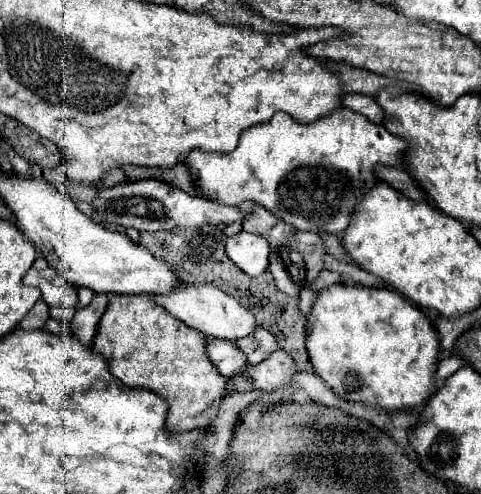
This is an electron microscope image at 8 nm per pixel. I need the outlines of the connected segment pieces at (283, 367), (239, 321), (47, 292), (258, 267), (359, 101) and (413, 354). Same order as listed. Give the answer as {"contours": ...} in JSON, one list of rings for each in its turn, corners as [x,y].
{"contours":[[[[284,350],[274,352],[272,356],[268,356],[262,364],[252,366],[252,376],[244,378],[240,376],[240,380],[228,380],[228,390],[264,390],[264,392],[274,392],[276,388],[284,388],[286,384],[290,384],[294,380],[294,376],[298,374],[298,366],[292,360],[292,356]]],[[[182,284],[180,288],[176,288],[176,292],[172,292],[172,296],[154,296],[154,300],[160,306],[164,306],[174,318],[178,318],[186,326],[202,332],[206,338],[236,342],[240,338],[254,334],[258,328],[256,316],[248,308],[244,308],[238,300],[234,300],[230,294],[218,290],[212,284],[200,284],[200,286]]],[[[36,260],[30,272],[24,276],[24,284],[38,288],[48,306],[72,308],[78,304],[78,292],[56,268],[52,268],[46,260]]],[[[242,230],[226,240],[226,254],[248,276],[260,276],[268,270],[270,244],[264,236]]],[[[344,94],[342,98],[344,106],[348,106],[352,112],[358,112],[362,116],[366,116],[370,122],[374,124],[382,124],[384,122],[384,110],[380,108],[380,104],[376,102],[376,98],[372,96],[364,96],[364,94]]],[[[336,284],[324,288],[308,316],[306,348],[318,376],[344,400],[370,404],[388,412],[418,408],[428,402],[438,368],[440,340],[432,322],[406,298],[388,288],[366,288]]]]}

